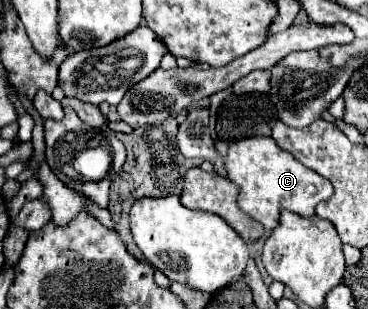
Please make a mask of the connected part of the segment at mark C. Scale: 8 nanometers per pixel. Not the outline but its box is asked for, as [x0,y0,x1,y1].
[226,135,334,231]

